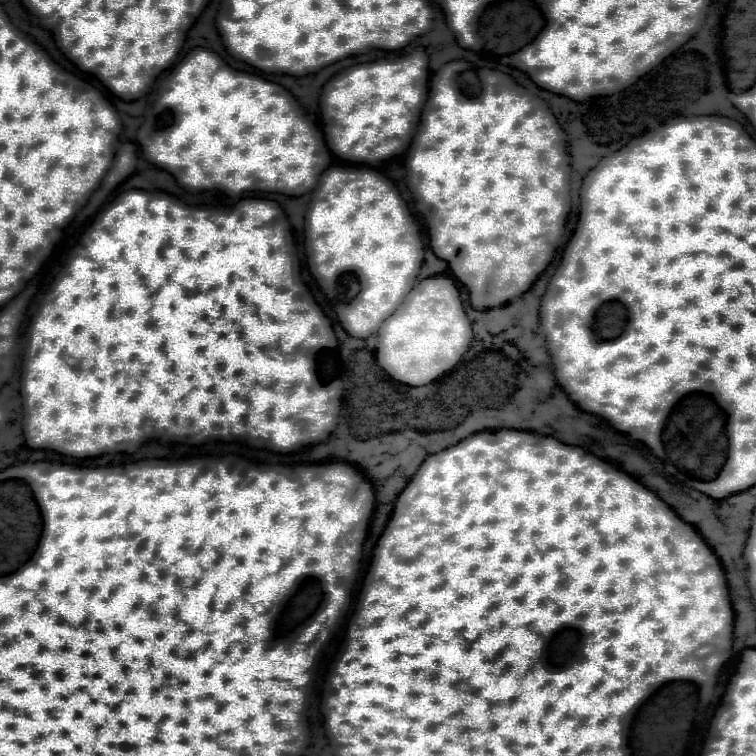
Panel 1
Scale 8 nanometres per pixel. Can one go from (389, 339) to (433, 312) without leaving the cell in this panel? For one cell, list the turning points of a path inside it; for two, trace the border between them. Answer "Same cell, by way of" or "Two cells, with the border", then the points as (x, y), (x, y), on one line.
Same cell, by way of (417, 319)

